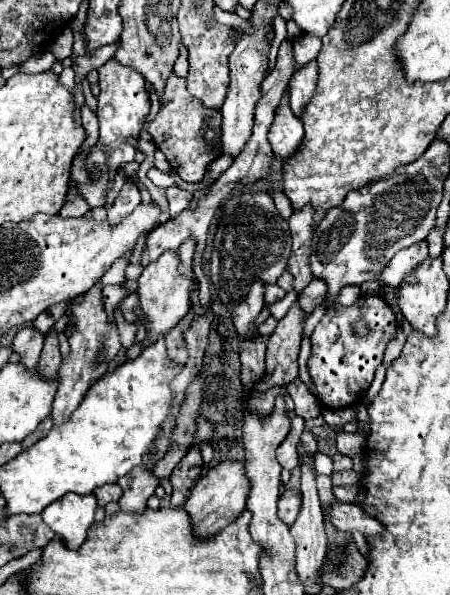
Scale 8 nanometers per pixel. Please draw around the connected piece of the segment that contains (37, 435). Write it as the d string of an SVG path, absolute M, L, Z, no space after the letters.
M46 418L44 422L40 422L40 424L38 424L38 428L36 428L30 436L26 436L26 438L22 440L22 450L24 450L24 448L28 448L28 446L32 446L32 444L36 444L40 438L44 438L44 436L48 434L48 430L50 430L50 428L52 428L50 418Z

